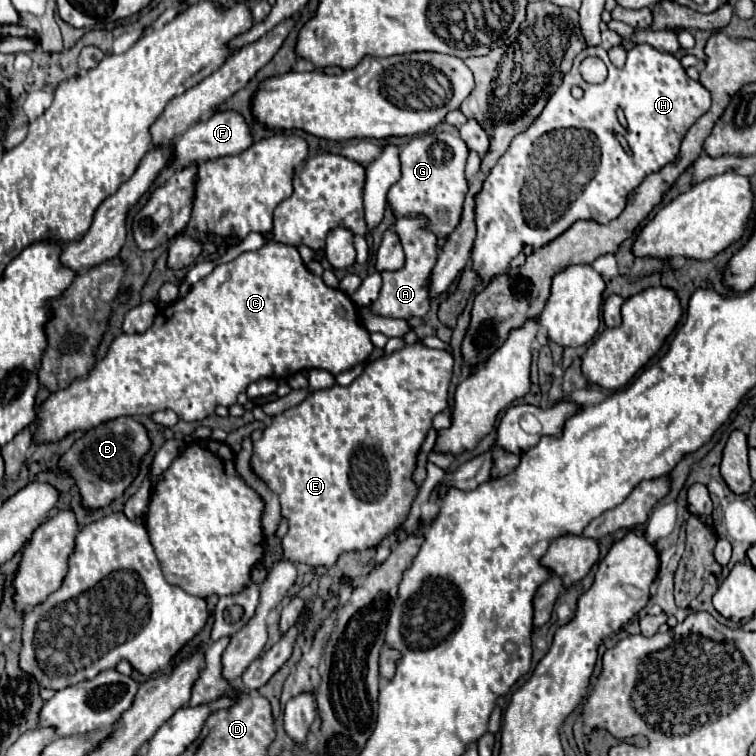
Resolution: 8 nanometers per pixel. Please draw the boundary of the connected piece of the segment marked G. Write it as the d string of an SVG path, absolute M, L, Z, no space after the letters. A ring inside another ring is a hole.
M440 133L440 135L420 135L412 137L400 149L400 167L402 177L392 185L388 193L388 203L392 205L396 217L428 217L430 229L438 237L446 237L460 221L464 197L468 191L468 183L464 177L464 167L468 159L468 147L456 133ZM440 211L446 211L446 217L438 217Z

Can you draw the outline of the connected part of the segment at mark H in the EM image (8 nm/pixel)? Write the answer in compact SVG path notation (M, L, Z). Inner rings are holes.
M638 45L628 51L626 65L622 69L612 65L608 53L602 47L590 47L578 53L572 69L566 73L562 85L546 103L542 115L532 127L528 127L526 133L512 139L508 151L498 159L476 197L478 235L470 253L470 267L476 273L476 279L486 283L496 275L506 273L510 261L524 249L524 245L538 249L562 235L578 219L594 219L598 223L610 223L616 219L624 211L628 195L640 187L642 179L654 171L660 171L666 163L672 163L678 157L682 137L686 135L688 127L692 127L692 123L708 111L708 107L710 93L698 81L692 81L686 75L682 63L670 53L656 51L650 45ZM588 55L600 57L608 67L608 77L600 85L584 83L580 77L580 61ZM572 87L580 87L584 97L574 99L570 95ZM618 107L624 111L628 127L618 123ZM614 133L620 133L626 139L630 153L622 149Z

